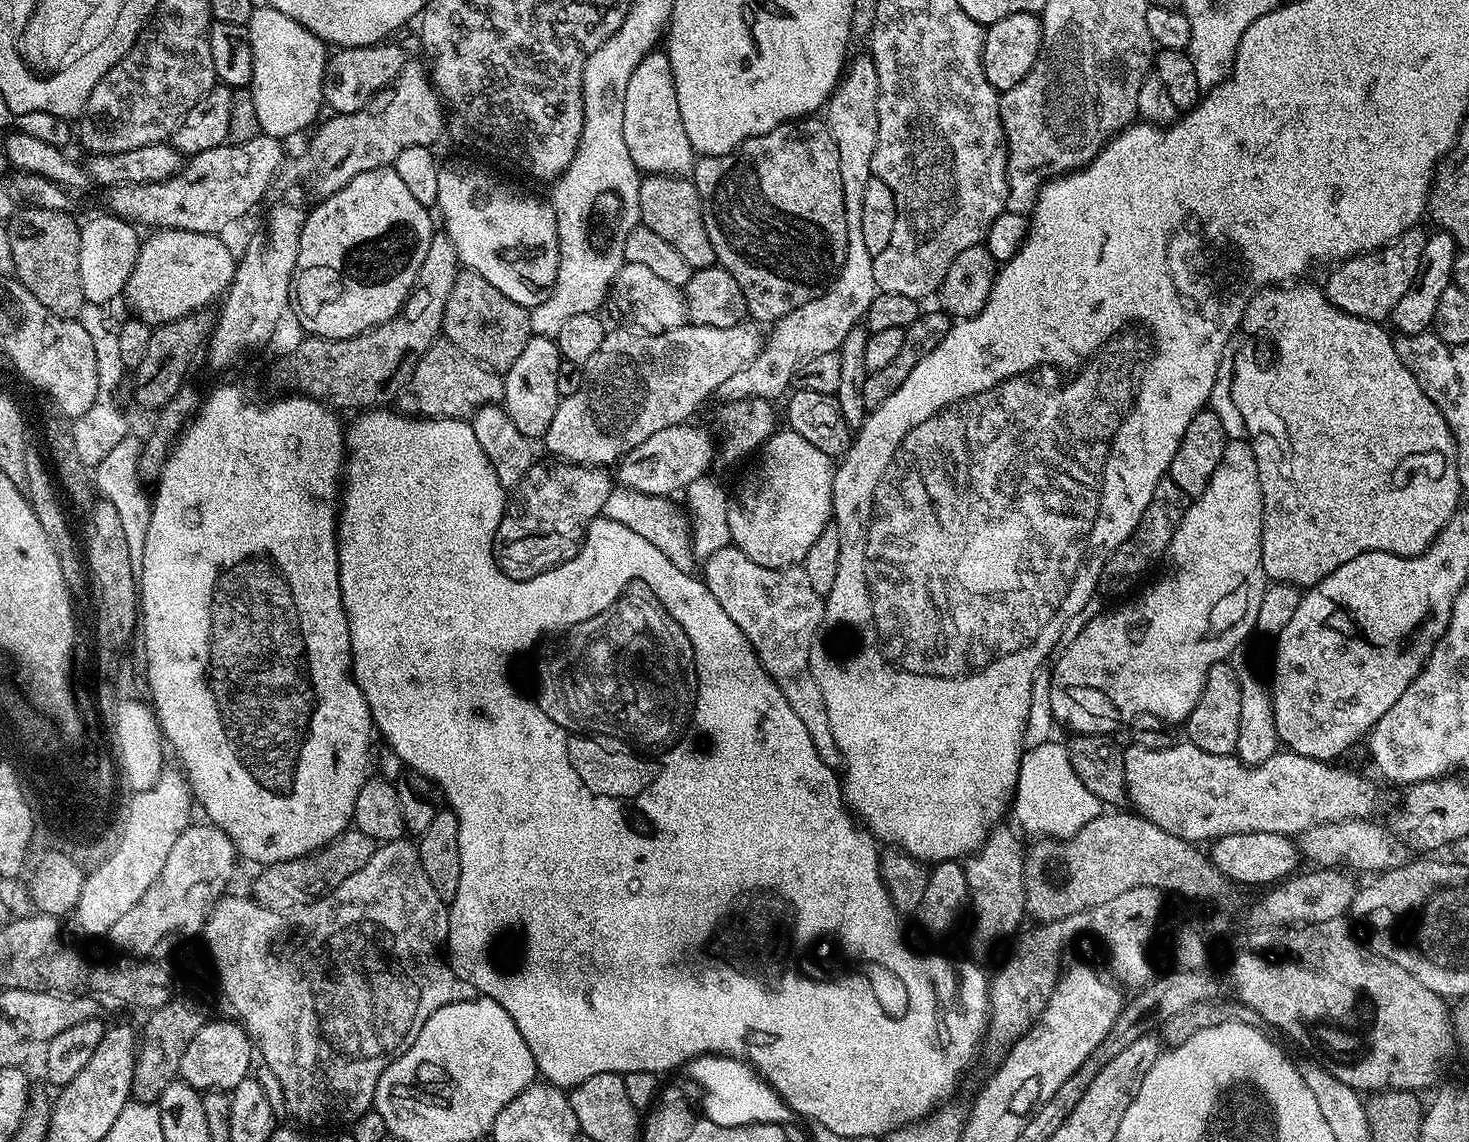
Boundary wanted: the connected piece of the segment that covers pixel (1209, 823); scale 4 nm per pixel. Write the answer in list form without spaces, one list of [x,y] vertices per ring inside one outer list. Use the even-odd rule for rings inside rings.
[[[1190,742],[1175,744],[1172,748],[1150,750],[1140,745],[1123,749],[1126,766],[1127,799],[1131,807],[1151,824],[1174,834],[1183,840],[1213,842],[1220,836],[1236,832],[1269,831],[1293,837],[1313,824],[1334,823],[1344,819],[1371,817],[1376,808],[1376,788],[1364,776],[1347,772],[1344,768],[1332,768],[1331,763],[1299,756],[1297,752],[1277,750],[1266,762],[1247,765],[1235,755],[1215,756],[1198,750]]]

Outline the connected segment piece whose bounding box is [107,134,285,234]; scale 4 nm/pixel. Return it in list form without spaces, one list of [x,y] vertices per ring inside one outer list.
[[[261,134],[250,138],[250,142],[241,144],[225,142],[214,150],[202,150],[198,155],[191,157],[180,171],[174,173],[168,180],[149,184],[117,184],[109,187],[107,211],[111,215],[119,216],[121,220],[135,222],[137,225],[145,224],[145,229],[148,230],[173,228],[191,232],[223,233],[223,228],[228,228],[235,220],[242,219],[267,194],[280,163],[281,168],[285,163],[283,146],[285,145],[279,139]]]

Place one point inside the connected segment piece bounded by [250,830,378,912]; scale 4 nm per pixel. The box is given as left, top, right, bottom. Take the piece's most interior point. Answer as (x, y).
(280, 886)

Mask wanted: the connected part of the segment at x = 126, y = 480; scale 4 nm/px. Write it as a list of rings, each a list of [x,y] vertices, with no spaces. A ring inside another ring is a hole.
[[[129,438],[118,442],[106,458],[102,458],[100,464],[94,468],[94,488],[103,499],[118,510],[118,519],[122,521],[122,531],[126,533],[126,546],[130,550],[130,558],[133,565],[139,566],[142,562],[142,550],[146,544],[146,526],[150,526],[150,514],[152,506],[149,493],[144,493],[145,481],[140,470],[141,441]]]

